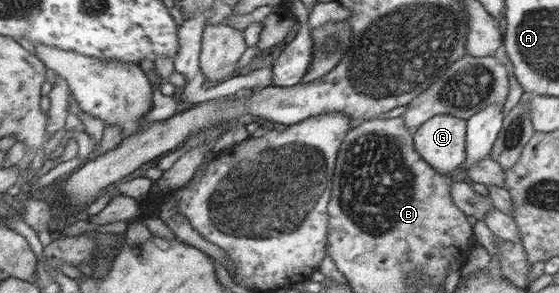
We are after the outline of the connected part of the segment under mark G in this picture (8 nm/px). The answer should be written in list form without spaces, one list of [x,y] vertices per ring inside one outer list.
[[[439,114],[414,129],[413,143],[421,159],[441,175],[461,171],[467,157],[467,136],[463,119]]]

